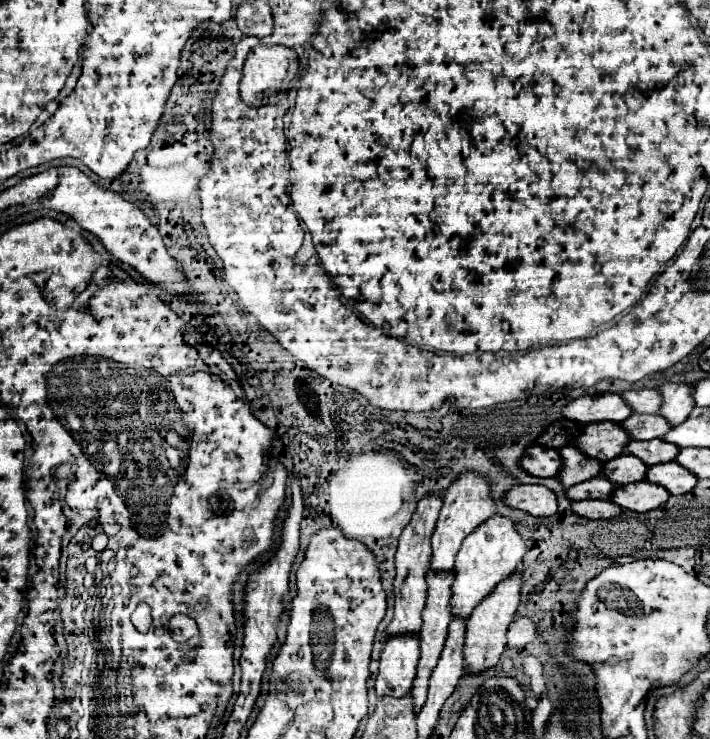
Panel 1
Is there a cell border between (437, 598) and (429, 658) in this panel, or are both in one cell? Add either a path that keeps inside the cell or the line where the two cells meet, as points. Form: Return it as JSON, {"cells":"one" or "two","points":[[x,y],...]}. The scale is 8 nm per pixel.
{"cells":"one","points":[[428,628]]}

